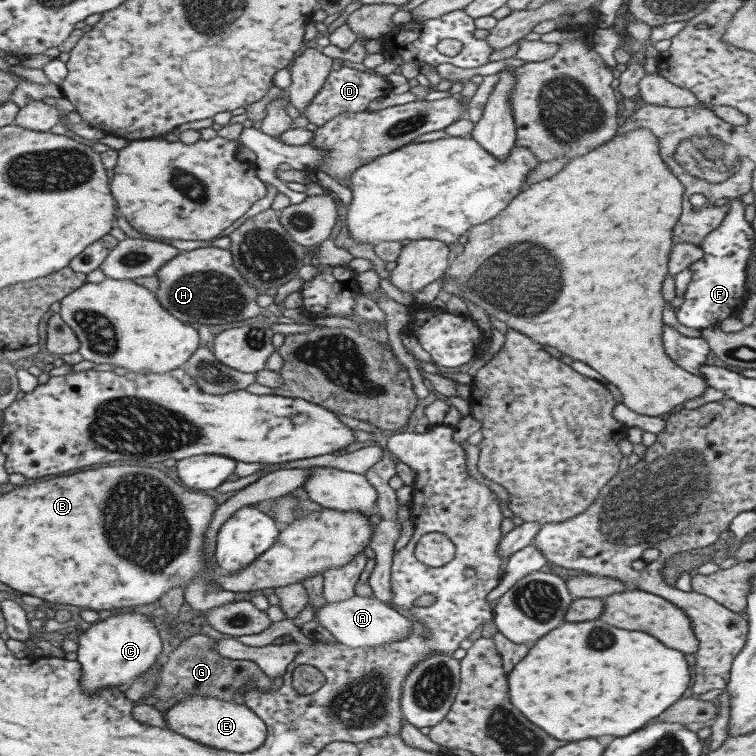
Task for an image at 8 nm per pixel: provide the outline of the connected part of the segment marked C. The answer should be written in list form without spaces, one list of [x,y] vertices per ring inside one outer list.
[[[133,610],[109,616],[80,631],[77,644],[76,661],[81,664],[83,672],[81,685],[89,695],[103,691],[106,687],[127,687],[146,672],[163,651],[157,619]]]

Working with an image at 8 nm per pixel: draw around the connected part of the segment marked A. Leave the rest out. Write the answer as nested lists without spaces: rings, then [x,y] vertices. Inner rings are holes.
[[[358,596],[327,602],[320,610],[314,612],[314,619],[320,622],[338,642],[346,647],[382,647],[389,642],[403,640],[413,632],[413,622],[401,612],[380,602],[374,596]]]

